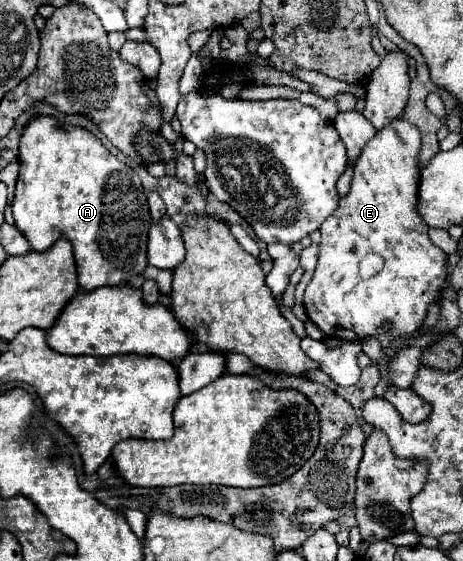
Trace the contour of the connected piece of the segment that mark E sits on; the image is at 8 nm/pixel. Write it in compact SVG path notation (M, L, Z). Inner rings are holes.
M393 118L389 126L377 130L355 160L349 192L341 198L337 212L319 228L319 262L305 290L305 310L309 320L327 336L363 340L377 334L383 322L391 322L399 336L413 334L423 326L429 302L439 296L445 286L447 256L431 244L427 236L429 226L415 212L419 146L419 130L411 122L405 122L405 118Z

